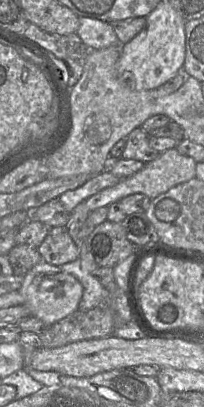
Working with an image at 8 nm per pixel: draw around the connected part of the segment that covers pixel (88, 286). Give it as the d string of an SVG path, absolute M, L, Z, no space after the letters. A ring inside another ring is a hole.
M80 259L60 266L62 271L74 276L83 287L83 295L78 305L78 311L88 311L97 307L108 296L108 291L100 281L83 270Z

